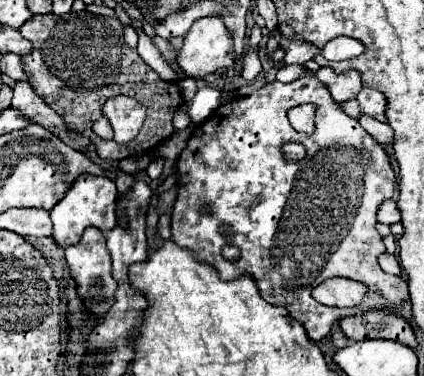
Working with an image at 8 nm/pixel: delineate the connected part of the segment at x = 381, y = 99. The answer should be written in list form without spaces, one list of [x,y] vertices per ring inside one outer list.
[[[363,87],[359,97],[357,97],[357,103],[361,107],[361,111],[365,115],[371,115],[375,117],[377,121],[387,121],[385,117],[385,107],[387,107],[387,99],[381,91],[373,89],[373,87]]]

